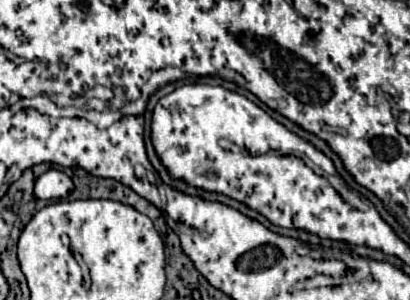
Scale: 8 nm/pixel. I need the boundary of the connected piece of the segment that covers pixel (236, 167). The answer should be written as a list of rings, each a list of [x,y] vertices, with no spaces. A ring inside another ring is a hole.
[[[183,85],[171,91],[169,95],[161,97],[155,111],[153,111],[153,123],[151,123],[151,141],[153,147],[163,161],[163,165],[169,169],[171,177],[183,179],[193,187],[201,187],[205,191],[217,191],[223,195],[229,195],[251,209],[265,215],[271,223],[279,227],[293,227],[293,229],[305,229],[309,233],[315,233],[323,239],[343,239],[343,205],[345,201],[341,195],[329,185],[329,181],[321,175],[317,175],[311,167],[303,163],[301,157],[295,153],[301,153],[309,157],[315,165],[319,165],[323,171],[335,171],[333,161],[323,155],[317,147],[313,147],[309,141],[301,139],[293,131],[289,131],[285,125],[269,117],[259,105],[249,101],[247,97],[229,91],[225,87],[215,85]],[[219,139],[231,139],[239,147],[247,149],[247,155],[233,153],[219,147]]]

